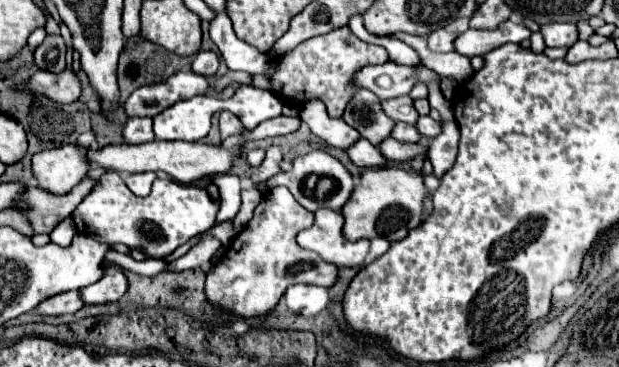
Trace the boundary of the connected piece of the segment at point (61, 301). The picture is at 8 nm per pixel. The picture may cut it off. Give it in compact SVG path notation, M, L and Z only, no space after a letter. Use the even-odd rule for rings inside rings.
M76 290L72 292L62 292L62 294L56 294L52 298L46 298L42 300L38 306L36 306L36 314L40 316L62 316L62 314L74 314L76 310L80 310L84 304L78 296Z

